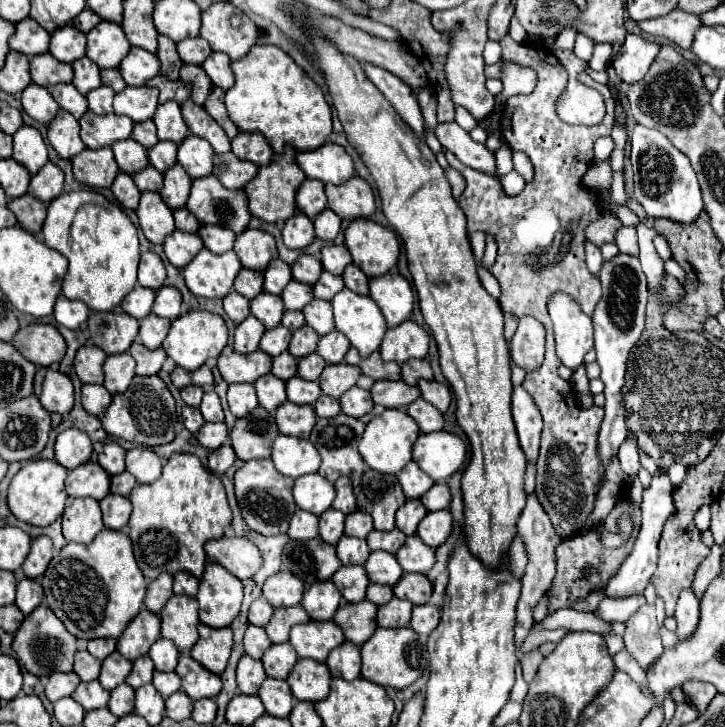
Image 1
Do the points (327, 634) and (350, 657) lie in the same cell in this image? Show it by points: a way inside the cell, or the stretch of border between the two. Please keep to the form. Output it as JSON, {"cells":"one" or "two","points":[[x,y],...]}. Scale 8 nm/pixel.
{"cells":"two","points":[[326,663],[326,660],[328,659],[330,652],[333,651],[334,648],[341,646],[345,641]]}

